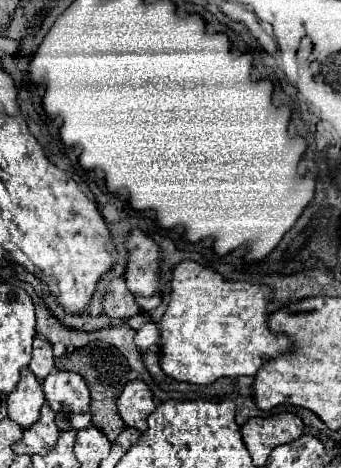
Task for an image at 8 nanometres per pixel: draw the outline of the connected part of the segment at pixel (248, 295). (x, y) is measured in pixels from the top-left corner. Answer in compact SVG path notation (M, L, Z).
M195 261L177 263L171 277L171 301L159 323L159 363L163 373L175 381L191 385L209 385L221 377L255 375L263 363L291 347L291 341L285 335L273 335L267 327L269 295L269 287L245 281L225 281L217 271L201 267Z

